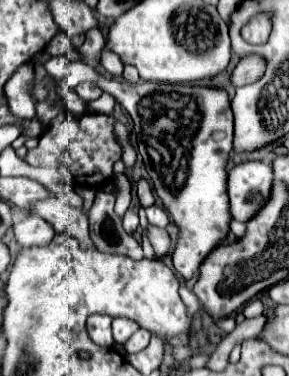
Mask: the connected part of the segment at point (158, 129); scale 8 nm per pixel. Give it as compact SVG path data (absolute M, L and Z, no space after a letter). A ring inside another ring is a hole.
M70 62L70 82L96 82L104 92L112 94L134 122L136 148L144 160L156 196L162 200L170 220L178 226L172 264L190 280L206 256L220 246L230 234L230 200L228 200L228 160L234 138L234 114L228 92L222 88L190 86L190 84L158 84L158 82L116 82L106 80L84 62Z

